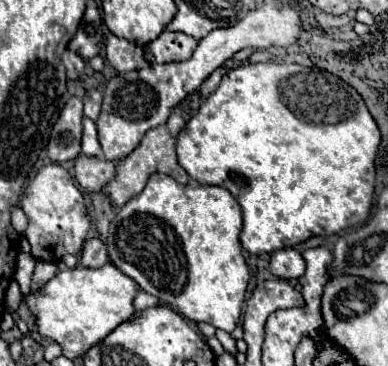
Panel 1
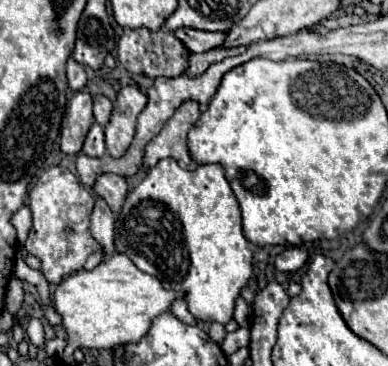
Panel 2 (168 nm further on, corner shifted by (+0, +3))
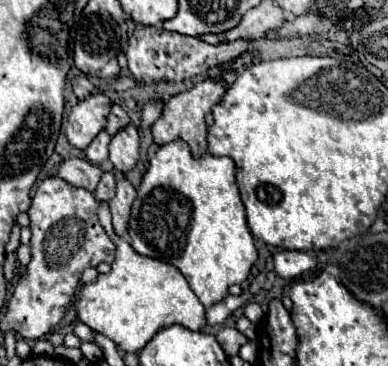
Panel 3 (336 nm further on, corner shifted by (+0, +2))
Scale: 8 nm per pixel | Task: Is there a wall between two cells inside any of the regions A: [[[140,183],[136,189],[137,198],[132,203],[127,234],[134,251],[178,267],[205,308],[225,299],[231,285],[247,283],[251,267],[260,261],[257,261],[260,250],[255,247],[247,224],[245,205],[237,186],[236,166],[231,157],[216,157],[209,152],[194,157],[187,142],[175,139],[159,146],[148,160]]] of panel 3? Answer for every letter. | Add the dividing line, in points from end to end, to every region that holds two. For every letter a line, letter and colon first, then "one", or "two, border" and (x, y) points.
A: one

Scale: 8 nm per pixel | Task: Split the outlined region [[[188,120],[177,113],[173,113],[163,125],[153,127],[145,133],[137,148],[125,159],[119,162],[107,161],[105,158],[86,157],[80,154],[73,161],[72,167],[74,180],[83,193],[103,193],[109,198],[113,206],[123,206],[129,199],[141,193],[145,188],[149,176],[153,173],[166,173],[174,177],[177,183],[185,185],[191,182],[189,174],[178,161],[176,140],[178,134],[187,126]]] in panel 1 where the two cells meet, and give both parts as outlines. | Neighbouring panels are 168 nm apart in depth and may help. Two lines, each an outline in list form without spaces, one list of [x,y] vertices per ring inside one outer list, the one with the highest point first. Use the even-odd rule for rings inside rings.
[[[173,113],[165,124],[149,129],[130,155],[127,155],[122,161],[116,162],[114,179],[102,189],[102,193],[109,198],[113,206],[123,206],[129,199],[141,193],[147,180],[149,180],[149,176],[153,175],[153,173],[171,175],[181,185],[191,182],[187,171],[181,167],[176,152],[177,136],[187,126],[187,123],[188,120],[183,115]]]
[[[80,154],[73,161],[72,167],[74,180],[83,193],[102,193],[102,189],[114,179],[116,162],[107,161],[105,158],[86,157]]]

